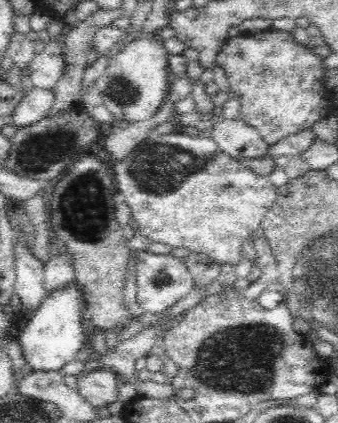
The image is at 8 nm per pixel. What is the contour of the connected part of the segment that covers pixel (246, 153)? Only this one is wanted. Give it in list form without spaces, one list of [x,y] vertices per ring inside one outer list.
[[[239,117],[224,119],[212,128],[212,139],[228,155],[244,159],[267,156],[267,147],[257,129],[246,125]]]

